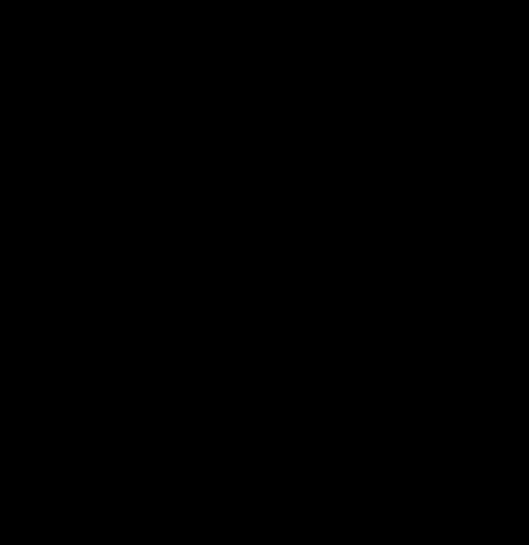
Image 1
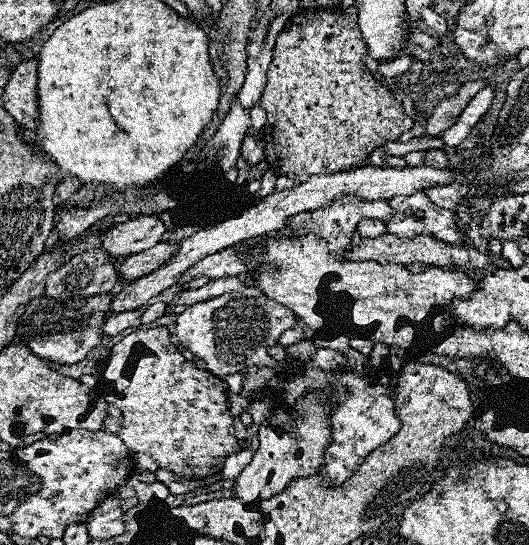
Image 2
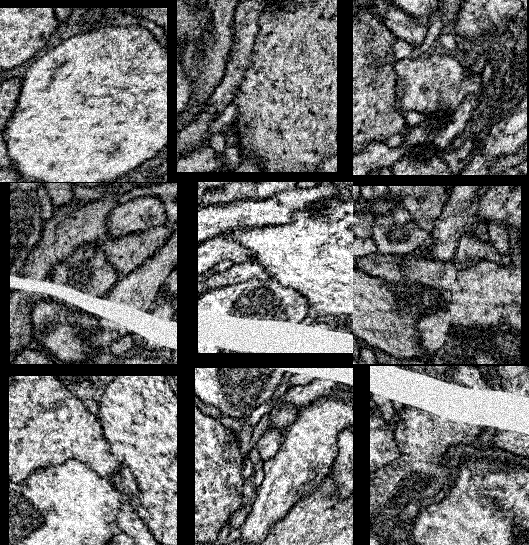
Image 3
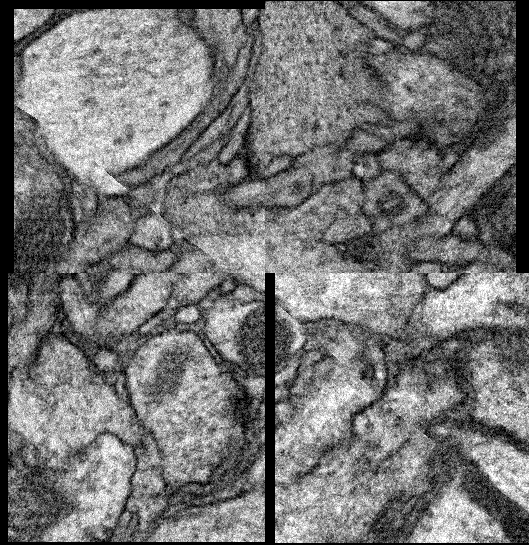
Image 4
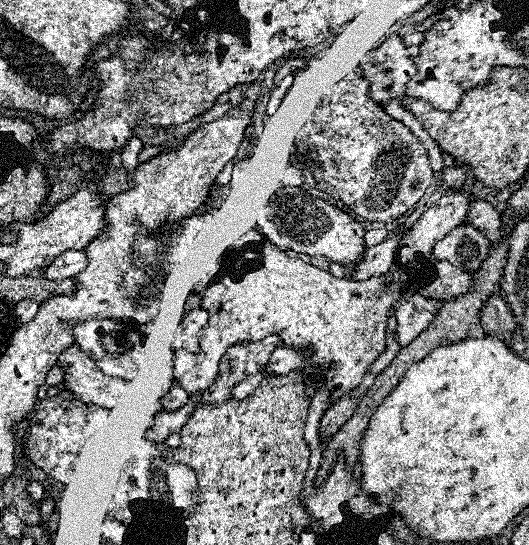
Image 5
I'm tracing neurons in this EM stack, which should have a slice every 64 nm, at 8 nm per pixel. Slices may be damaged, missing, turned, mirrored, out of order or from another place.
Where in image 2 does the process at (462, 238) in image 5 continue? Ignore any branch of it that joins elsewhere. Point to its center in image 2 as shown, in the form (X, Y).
(91, 274)

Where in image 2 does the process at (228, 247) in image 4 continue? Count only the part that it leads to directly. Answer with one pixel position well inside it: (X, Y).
(303, 265)

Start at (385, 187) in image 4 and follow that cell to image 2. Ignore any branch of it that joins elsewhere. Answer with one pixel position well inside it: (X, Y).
(414, 213)

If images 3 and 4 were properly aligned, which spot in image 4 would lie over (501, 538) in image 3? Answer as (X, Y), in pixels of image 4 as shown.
(496, 529)

